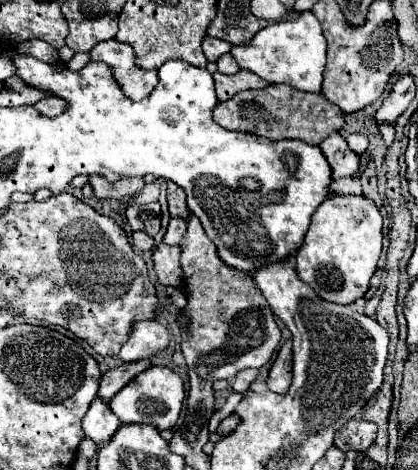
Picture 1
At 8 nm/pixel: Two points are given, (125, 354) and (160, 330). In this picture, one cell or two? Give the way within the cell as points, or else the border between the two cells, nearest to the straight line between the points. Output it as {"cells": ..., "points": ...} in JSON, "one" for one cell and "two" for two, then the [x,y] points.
{"cells":"one","points":[[158,330]]}

